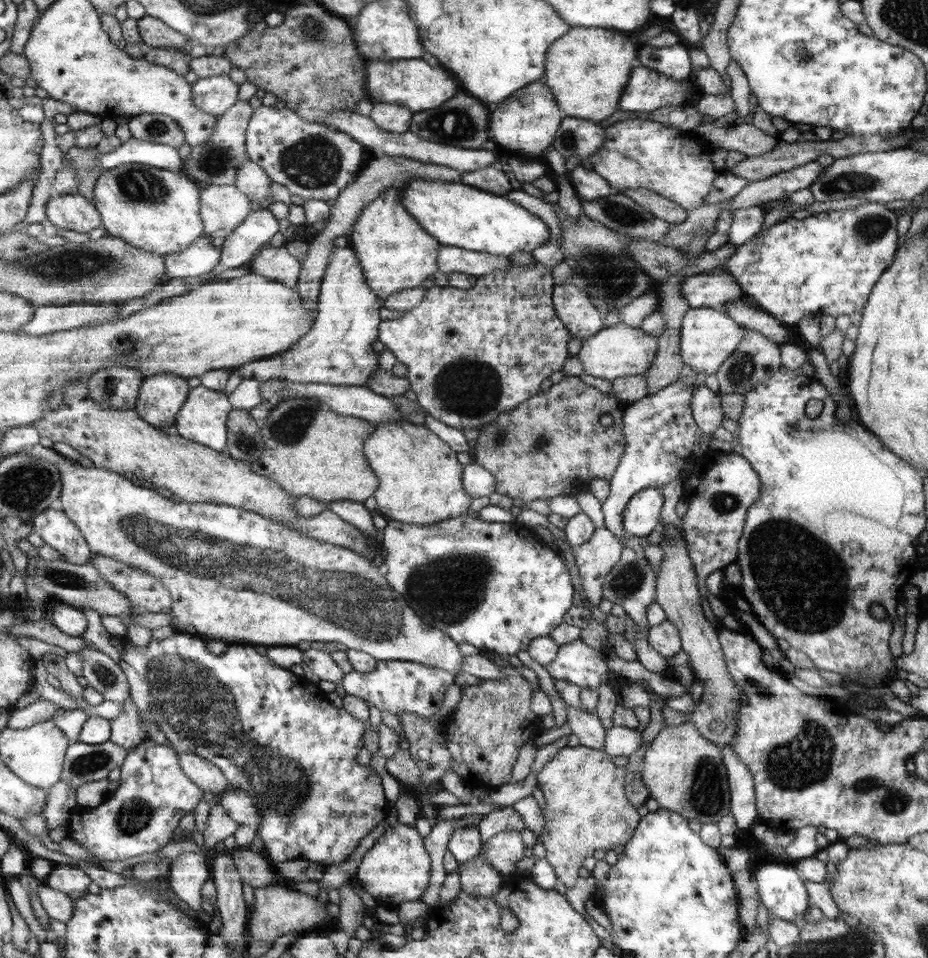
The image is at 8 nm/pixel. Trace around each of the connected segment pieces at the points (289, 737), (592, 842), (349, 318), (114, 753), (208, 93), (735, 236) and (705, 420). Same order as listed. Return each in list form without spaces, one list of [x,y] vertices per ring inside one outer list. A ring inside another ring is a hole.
[[[173,632],[169,637],[162,638],[162,640],[151,639],[147,646],[138,646],[128,638],[125,638],[119,648],[121,649],[119,666],[129,684],[129,697],[138,707],[141,718],[144,721],[151,720],[151,722],[156,724],[164,733],[164,736],[170,740],[170,744],[175,750],[193,752],[205,758],[226,775],[231,788],[245,790],[255,800],[255,805],[259,807],[259,813],[261,814],[261,823],[253,832],[260,835],[264,843],[264,855],[272,864],[303,858],[310,863],[320,863],[324,867],[338,865],[346,861],[350,854],[354,852],[360,840],[386,818],[388,802],[386,802],[384,792],[382,792],[380,776],[376,776],[378,771],[374,770],[370,765],[362,766],[362,764],[356,762],[358,752],[364,746],[362,738],[364,738],[368,723],[354,718],[352,714],[344,710],[344,707],[336,708],[328,700],[326,692],[322,692],[316,684],[306,680],[297,669],[288,670],[281,668],[275,662],[272,662],[268,655],[264,656],[264,653],[258,654],[250,646],[238,646],[236,644],[236,646],[230,646],[221,655],[213,654],[206,648],[206,640],[198,634]]]
[[[567,745],[558,750],[558,752],[555,752],[555,757],[552,758],[551,761],[548,761],[543,767],[540,767],[539,769],[536,768],[535,780],[537,781],[537,787],[543,792],[544,800],[546,802],[543,811],[545,820],[544,830],[540,836],[540,841],[542,841],[542,844],[544,844],[547,850],[545,859],[550,863],[550,866],[554,868],[558,880],[564,884],[566,889],[572,889],[576,885],[576,879],[579,877],[578,870],[583,867],[582,862],[589,856],[599,856],[603,852],[610,850],[614,844],[626,845],[634,836],[635,829],[638,828],[639,822],[642,820],[643,816],[637,811],[637,808],[634,808],[634,806],[630,804],[628,797],[625,795],[626,769],[620,767],[611,755],[601,750],[592,750],[591,748],[582,745]]]
[[[349,245],[344,248],[336,247],[328,261],[324,276],[321,280],[317,308],[315,309],[314,325],[296,344],[290,349],[266,359],[252,361],[244,366],[236,368],[243,378],[256,379],[260,383],[273,378],[285,378],[290,383],[320,383],[335,386],[365,386],[371,380],[376,369],[380,369],[377,354],[372,349],[372,343],[379,338],[380,308],[383,307],[383,299],[372,292],[368,286],[366,273],[359,261],[356,251]]]
[[[108,740],[102,744],[86,744],[85,742],[75,742],[67,749],[66,760],[64,761],[63,777],[61,780],[72,784],[75,790],[78,785],[98,779],[106,779],[111,770],[117,770],[126,760],[128,749],[118,746],[115,742]]]
[[[228,75],[199,78],[191,86],[195,105],[208,114],[220,117],[239,101],[239,85]]]
[[[759,205],[733,211],[728,236],[729,242],[740,246],[746,244],[749,240],[753,240],[762,226],[766,210],[764,206]]]
[[[697,375],[697,382],[694,384],[690,404],[694,421],[698,428],[702,430],[702,435],[712,438],[714,432],[720,428],[722,420],[725,418],[724,414],[722,414],[719,393],[707,388],[702,375]]]

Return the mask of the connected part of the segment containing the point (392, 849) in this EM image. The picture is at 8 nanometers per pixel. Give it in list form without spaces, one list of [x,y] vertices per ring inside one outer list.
[[[397,822],[364,854],[354,883],[372,895],[378,905],[397,907],[403,902],[420,900],[429,886],[430,876],[430,856],[422,844],[422,836],[414,826]]]

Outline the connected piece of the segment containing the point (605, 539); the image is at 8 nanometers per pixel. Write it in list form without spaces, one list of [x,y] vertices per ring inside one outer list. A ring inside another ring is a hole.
[[[605,526],[596,528],[591,541],[575,547],[584,594],[592,606],[602,602],[604,578],[621,559],[623,545]]]

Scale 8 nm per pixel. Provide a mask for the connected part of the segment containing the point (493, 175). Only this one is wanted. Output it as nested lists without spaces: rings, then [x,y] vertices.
[[[489,166],[488,168],[479,168],[474,172],[463,172],[460,182],[505,197],[513,190],[510,179],[500,167]]]

